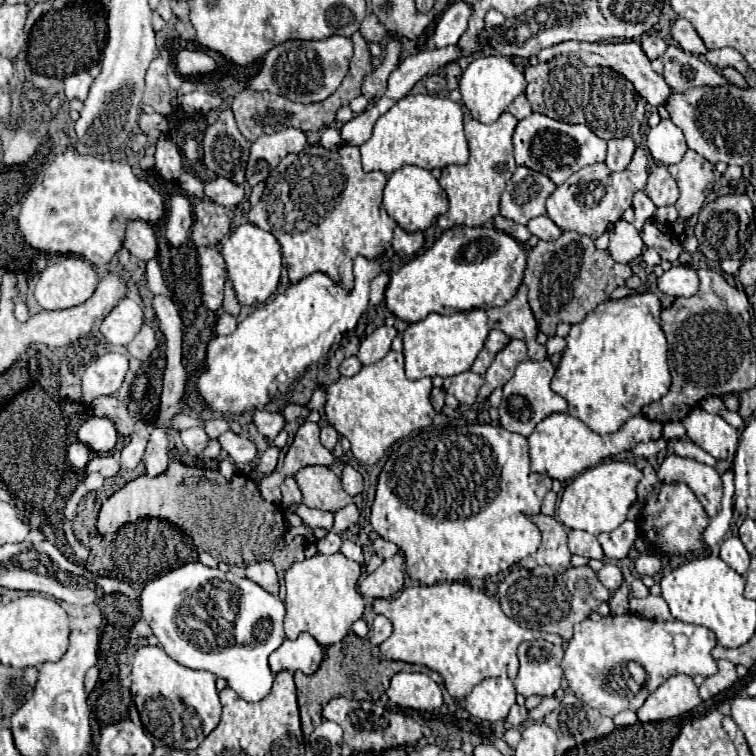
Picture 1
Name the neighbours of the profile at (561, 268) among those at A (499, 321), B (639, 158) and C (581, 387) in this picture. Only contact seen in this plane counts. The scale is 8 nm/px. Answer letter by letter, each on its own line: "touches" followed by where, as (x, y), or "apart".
A: touches (530, 307)
B: touches (579, 233)
C: touches (591, 311)

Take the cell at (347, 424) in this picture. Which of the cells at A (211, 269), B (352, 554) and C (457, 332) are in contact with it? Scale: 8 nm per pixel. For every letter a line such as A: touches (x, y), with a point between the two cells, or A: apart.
A: apart
B: apart
C: touches (406, 374)

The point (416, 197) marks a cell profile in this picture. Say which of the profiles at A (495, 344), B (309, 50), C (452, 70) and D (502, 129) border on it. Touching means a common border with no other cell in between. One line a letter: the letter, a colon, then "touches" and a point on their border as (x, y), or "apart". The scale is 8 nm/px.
A: apart
B: apart
C: apart
D: touches (447, 200)

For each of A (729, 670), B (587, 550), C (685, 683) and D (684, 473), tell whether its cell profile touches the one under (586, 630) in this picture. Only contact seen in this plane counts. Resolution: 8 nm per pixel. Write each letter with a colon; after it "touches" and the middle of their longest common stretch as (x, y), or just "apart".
A: touches (713, 673)
B: apart
C: touches (662, 683)
D: apart

